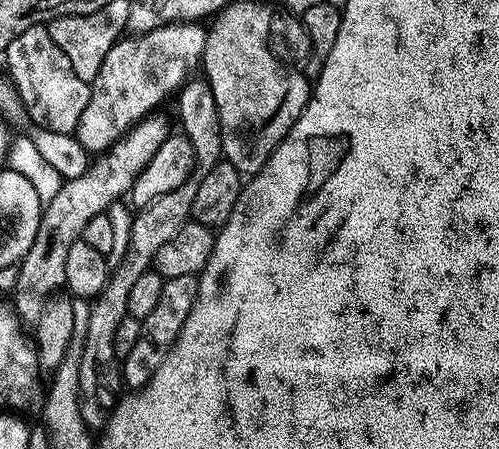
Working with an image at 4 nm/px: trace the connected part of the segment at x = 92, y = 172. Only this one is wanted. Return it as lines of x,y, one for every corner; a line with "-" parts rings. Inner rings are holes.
150,114
140,120
128,134
113,143
107,154
101,154
92,161
84,175
74,180
64,181
55,198
44,201
41,210
39,230
35,234
35,250
71,250
71,246
81,239
83,230
91,218
106,213
110,205
120,201
124,194
132,193
135,178
155,158
155,150
171,132
159,114

